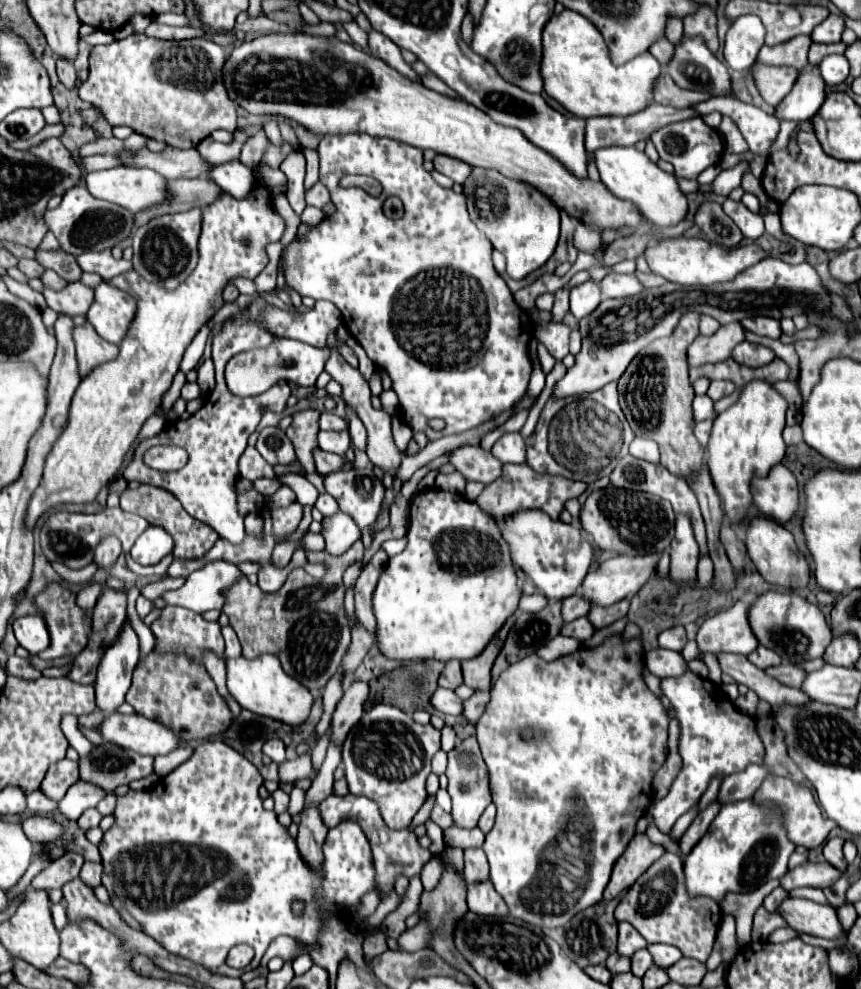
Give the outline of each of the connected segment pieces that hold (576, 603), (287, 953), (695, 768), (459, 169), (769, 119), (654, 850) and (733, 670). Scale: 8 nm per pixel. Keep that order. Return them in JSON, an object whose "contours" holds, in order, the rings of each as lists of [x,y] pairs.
{"contours":[[[[574,594],[564,600],[562,618],[564,618],[564,622],[570,622],[570,620],[576,620],[578,616],[586,616],[588,610],[590,610],[590,602],[584,600],[580,594]]],[[[280,936],[280,938],[276,938],[276,940],[270,944],[270,948],[266,950],[266,954],[264,954],[260,966],[266,966],[268,960],[270,960],[272,956],[278,956],[278,954],[280,954],[284,960],[290,960],[290,958],[294,958],[296,950],[298,950],[298,948],[296,948],[296,944],[294,944],[292,938],[288,938],[288,936]]],[[[686,672],[684,676],[664,678],[662,680],[664,696],[676,708],[676,718],[680,722],[680,756],[682,756],[682,772],[674,780],[670,792],[654,802],[650,814],[654,816],[654,824],[666,836],[672,834],[674,822],[686,814],[704,794],[712,776],[742,772],[750,764],[760,764],[764,758],[764,744],[760,742],[754,730],[754,718],[742,714],[730,698],[708,678],[700,678],[698,674]]],[[[436,154],[434,156],[434,170],[452,178],[456,184],[464,184],[464,178],[468,178],[472,168],[462,160],[456,160],[456,158],[450,158],[444,154]]],[[[712,97],[692,108],[701,115],[718,111],[730,116],[738,124],[744,140],[750,146],[750,152],[754,154],[754,160],[750,162],[752,172],[754,174],[762,172],[768,150],[780,132],[780,124],[774,114],[766,114],[760,108],[735,97]]],[[[636,834],[624,854],[614,864],[612,878],[604,890],[604,900],[612,900],[622,890],[630,888],[662,854],[664,846],[650,842],[646,834]]],[[[718,654],[722,672],[730,674],[738,684],[748,686],[754,690],[762,700],[766,700],[774,710],[776,706],[790,704],[790,706],[802,706],[808,704],[810,698],[800,688],[790,688],[780,684],[776,678],[768,676],[764,670],[756,668],[744,654]]]]}

